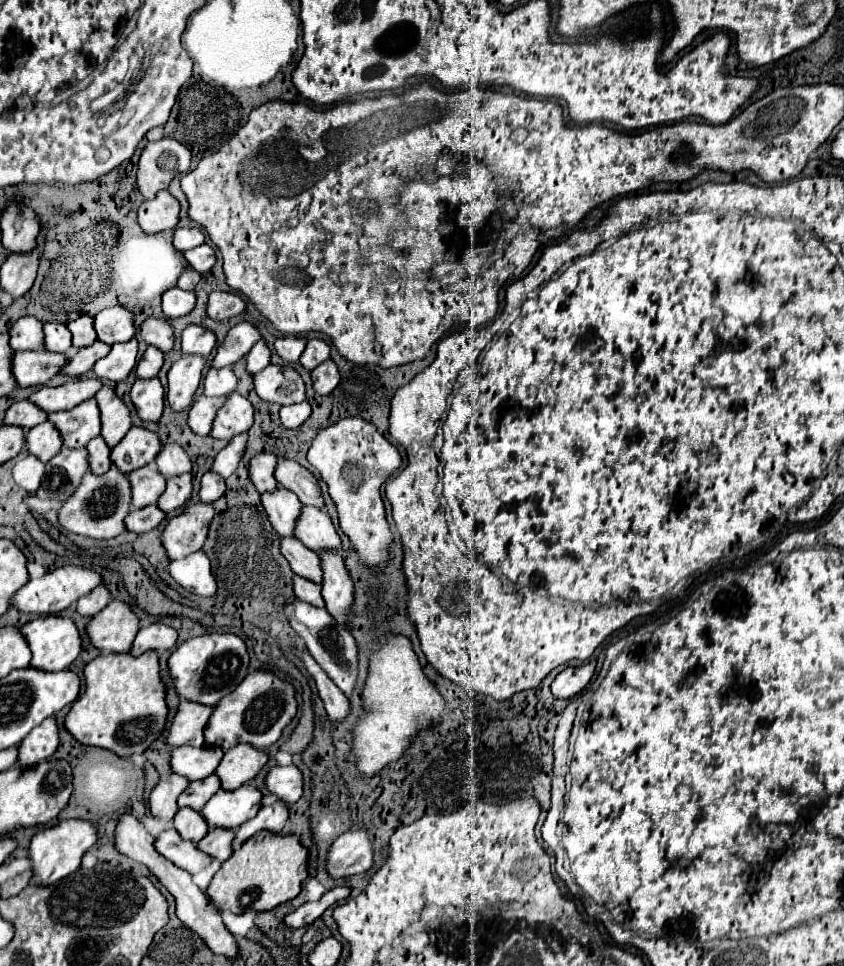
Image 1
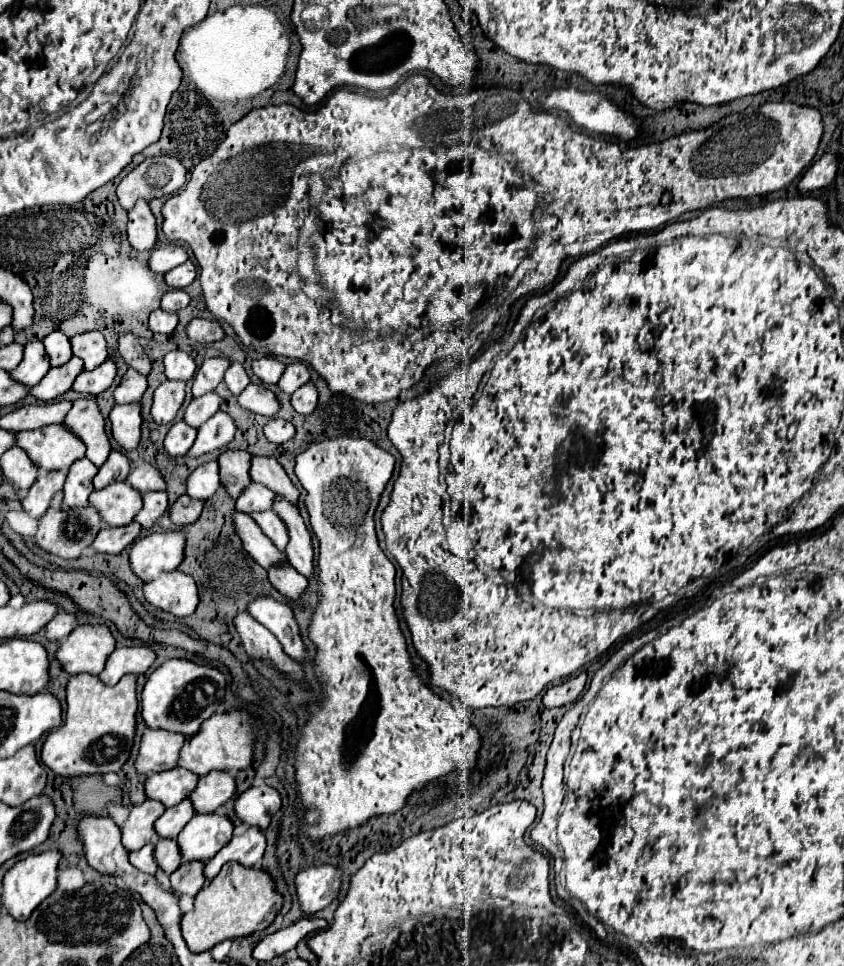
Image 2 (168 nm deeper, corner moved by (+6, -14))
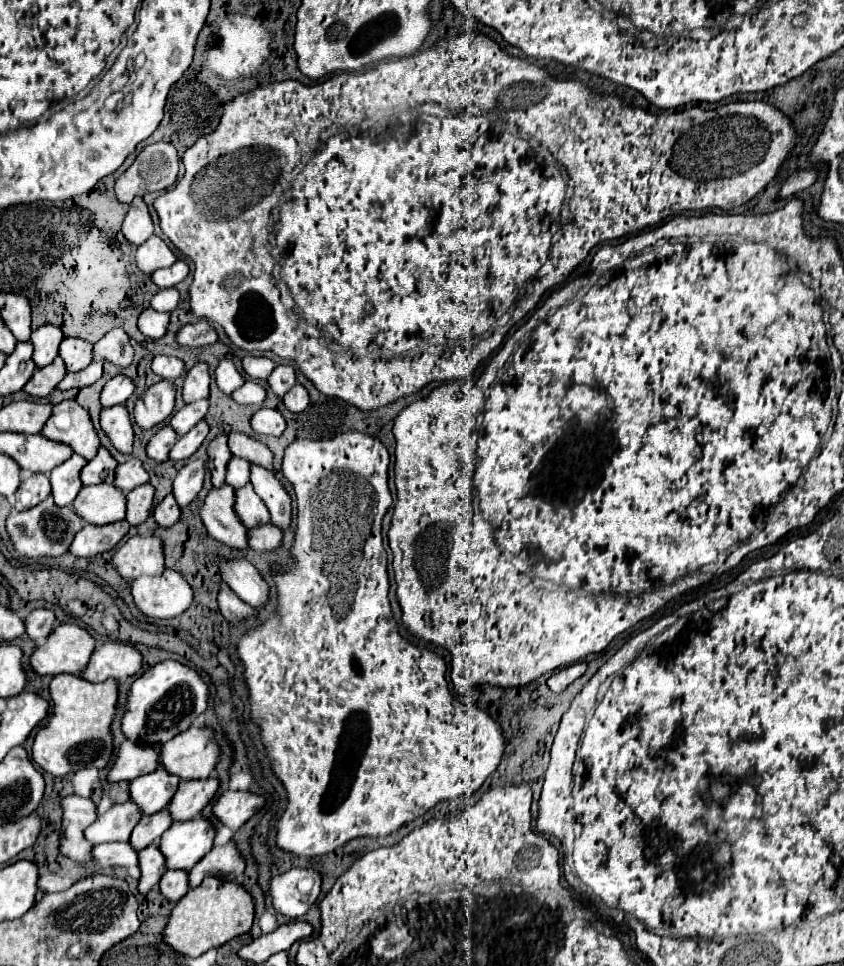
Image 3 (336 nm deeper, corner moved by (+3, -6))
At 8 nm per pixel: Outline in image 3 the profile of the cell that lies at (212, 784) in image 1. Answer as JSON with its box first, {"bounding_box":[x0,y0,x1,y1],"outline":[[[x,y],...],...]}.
{"bounding_box":[130,810,172,850],"outline":[[[166,810],[156,812],[152,816],[142,816],[142,820],[134,826],[130,834],[130,844],[138,850],[146,848],[148,844],[154,844],[160,840],[160,836],[170,828],[172,818]]]}

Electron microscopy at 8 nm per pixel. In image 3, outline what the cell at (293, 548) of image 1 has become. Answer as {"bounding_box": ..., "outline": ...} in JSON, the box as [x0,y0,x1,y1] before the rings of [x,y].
{"bounding_box":[200,484,248,550],"outline":[[[224,484],[222,488],[212,488],[200,508],[200,520],[206,526],[210,538],[238,550],[248,548],[246,526],[234,514],[234,488]]]}

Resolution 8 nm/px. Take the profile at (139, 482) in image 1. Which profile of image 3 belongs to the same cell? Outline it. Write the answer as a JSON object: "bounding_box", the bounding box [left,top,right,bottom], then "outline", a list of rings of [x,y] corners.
{"bounding_box":[72,484,126,524],"outline":[[[112,484],[86,486],[74,498],[72,508],[88,524],[112,524],[124,520],[126,516],[126,494],[122,494]]]}

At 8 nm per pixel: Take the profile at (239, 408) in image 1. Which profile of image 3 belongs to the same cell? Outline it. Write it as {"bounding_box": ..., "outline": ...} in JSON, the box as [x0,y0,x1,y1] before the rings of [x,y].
{"bounding_box":[170,420,210,462],"outline":[[[200,420],[186,436],[182,436],[182,438],[176,440],[174,448],[170,450],[170,460],[172,460],[172,462],[178,462],[178,460],[190,458],[190,456],[198,450],[198,446],[202,444],[202,440],[206,438],[208,430],[210,430],[208,424],[206,424],[204,420]]]}

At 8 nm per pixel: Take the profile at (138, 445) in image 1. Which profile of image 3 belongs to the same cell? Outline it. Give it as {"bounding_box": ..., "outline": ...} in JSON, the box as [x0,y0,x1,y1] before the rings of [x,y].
{"bounding_box":[80,448,116,486],"outline":[[[100,448],[98,454],[94,456],[94,460],[90,460],[80,474],[80,480],[84,486],[92,486],[92,484],[112,484],[114,482],[114,470],[116,470],[116,460],[110,456],[110,452],[106,448]]]}

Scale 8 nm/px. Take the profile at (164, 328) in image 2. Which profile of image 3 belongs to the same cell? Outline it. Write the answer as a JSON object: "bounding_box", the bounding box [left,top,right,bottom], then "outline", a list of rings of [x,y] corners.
{"bounding_box":[138,308,170,340],"outline":[[[146,308],[138,316],[138,330],[150,340],[158,340],[166,334],[168,320],[170,320],[170,314],[162,314],[162,312],[156,312],[154,308]]]}

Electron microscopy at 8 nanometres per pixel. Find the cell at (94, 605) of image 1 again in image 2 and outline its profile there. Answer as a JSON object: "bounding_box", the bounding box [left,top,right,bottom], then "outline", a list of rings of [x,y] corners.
{"bounding_box":[45,612,77,642],"outline":[[[59,612],[59,614],[51,620],[51,624],[47,624],[45,636],[47,636],[49,640],[59,640],[59,642],[63,642],[63,640],[73,632],[75,626],[77,626],[77,616],[75,616],[75,614]]]}

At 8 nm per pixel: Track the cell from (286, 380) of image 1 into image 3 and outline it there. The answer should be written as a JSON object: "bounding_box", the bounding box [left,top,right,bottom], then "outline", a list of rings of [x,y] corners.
{"bounding_box":[230,380,266,406],"outline":[[[246,380],[238,390],[234,390],[230,394],[230,398],[238,404],[246,404],[246,406],[262,406],[264,398],[266,398],[266,392],[260,384],[252,382],[252,380]]]}

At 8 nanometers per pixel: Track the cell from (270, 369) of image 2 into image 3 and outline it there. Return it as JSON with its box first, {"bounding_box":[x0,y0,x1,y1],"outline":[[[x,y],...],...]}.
{"bounding_box":[242,354,274,380],"outline":[[[246,354],[242,358],[242,370],[248,374],[248,378],[252,380],[266,380],[270,376],[270,372],[274,370],[274,362],[270,358],[264,356],[254,356],[254,354]]]}

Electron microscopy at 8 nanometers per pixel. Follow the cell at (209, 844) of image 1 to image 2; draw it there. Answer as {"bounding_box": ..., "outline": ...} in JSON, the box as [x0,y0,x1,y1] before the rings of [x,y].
{"bounding_box":[171,860,205,896],"outline":[[[191,860],[187,864],[181,864],[171,874],[171,888],[173,888],[173,892],[195,896],[203,888],[203,884],[205,884],[203,868],[205,868],[205,862],[199,862],[199,860]]]}

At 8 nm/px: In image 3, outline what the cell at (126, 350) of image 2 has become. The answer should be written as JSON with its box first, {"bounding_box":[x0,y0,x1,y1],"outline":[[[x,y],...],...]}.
{"bounding_box":[94,328,134,368],"outline":[[[114,328],[106,336],[102,336],[94,344],[94,360],[98,358],[110,364],[116,364],[120,368],[126,368],[134,358],[134,350],[130,346],[128,334],[122,328]]]}

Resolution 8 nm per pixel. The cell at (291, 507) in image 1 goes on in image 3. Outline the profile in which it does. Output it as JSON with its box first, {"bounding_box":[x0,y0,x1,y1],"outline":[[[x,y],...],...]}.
{"bounding_box":[226,456,250,488],"outline":[[[232,456],[230,464],[226,466],[226,484],[234,488],[242,488],[250,482],[250,462]]]}

